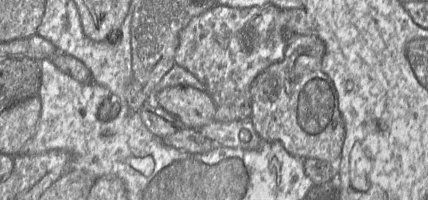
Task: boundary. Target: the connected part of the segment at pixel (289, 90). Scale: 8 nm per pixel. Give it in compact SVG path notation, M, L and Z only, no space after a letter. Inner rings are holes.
M298 35L288 42L283 59L261 72L250 86L250 120L263 140L280 143L291 155L301 160L319 159L338 167L345 125L334 83L321 70L324 52L325 45L316 35Z

